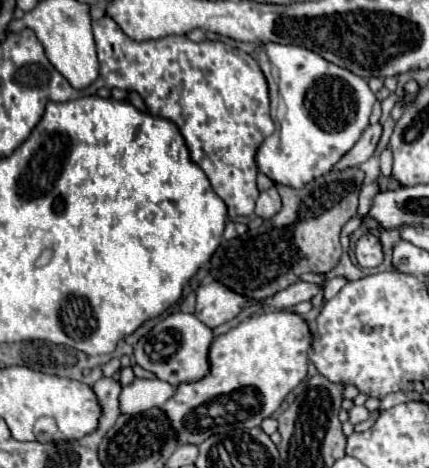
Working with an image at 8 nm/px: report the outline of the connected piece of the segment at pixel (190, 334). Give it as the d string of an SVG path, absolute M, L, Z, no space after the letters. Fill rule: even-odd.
M175 312L169 314L165 320L161 320L147 336L143 336L135 344L135 362L153 372L159 380L169 382L173 386L179 384L189 384L189 382L199 382L203 380L209 370L209 348L213 344L213 330L207 328L203 322L199 322L193 314L183 314Z

